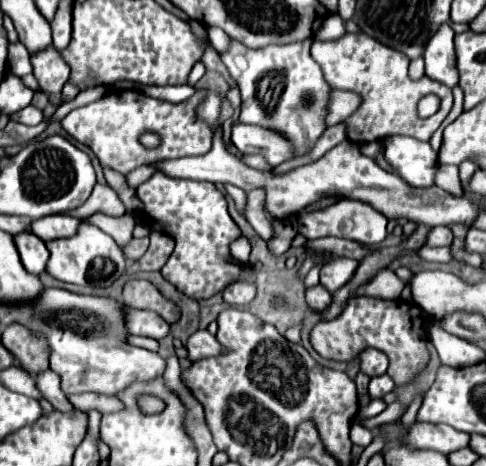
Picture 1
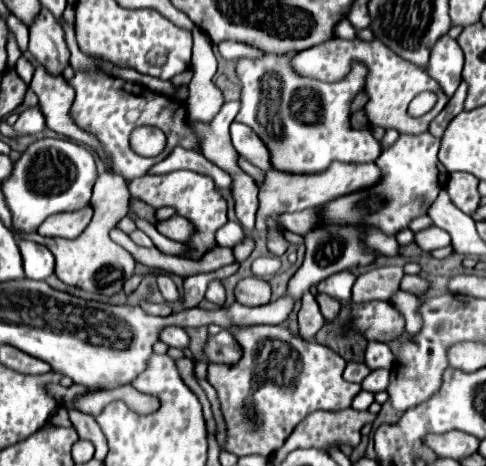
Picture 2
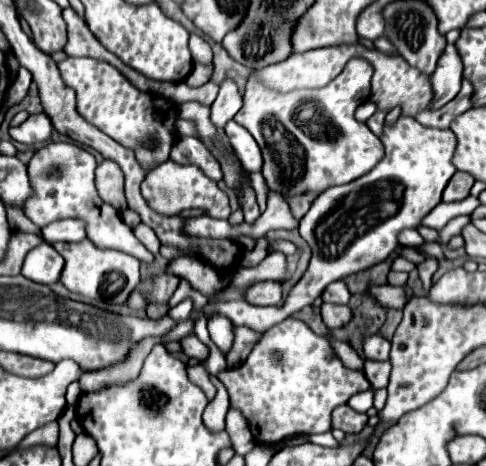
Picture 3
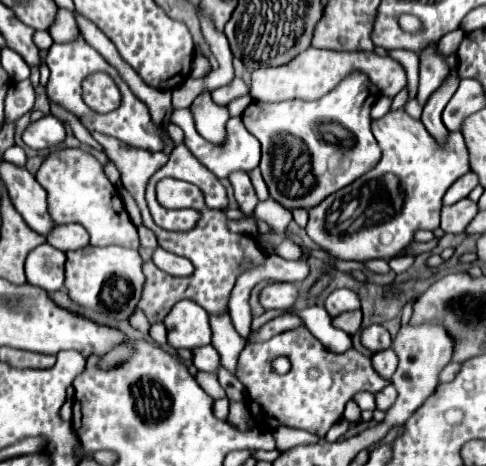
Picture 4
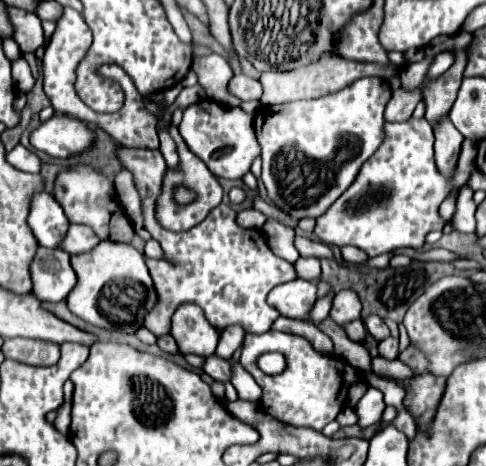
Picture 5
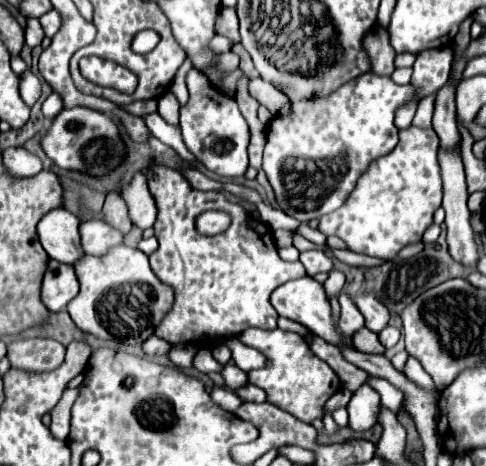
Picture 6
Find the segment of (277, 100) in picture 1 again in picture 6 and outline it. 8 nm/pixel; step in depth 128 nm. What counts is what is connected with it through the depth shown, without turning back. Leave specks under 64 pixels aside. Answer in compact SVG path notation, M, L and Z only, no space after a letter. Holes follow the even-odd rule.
M368 72L338 88L330 98L292 104L296 116L274 118L266 134L262 168L276 192L280 208L300 222L310 222L312 218L322 218L338 210L370 162L392 152L398 144L398 128L394 126L396 110L416 98L418 92L412 84L400 86L390 76Z

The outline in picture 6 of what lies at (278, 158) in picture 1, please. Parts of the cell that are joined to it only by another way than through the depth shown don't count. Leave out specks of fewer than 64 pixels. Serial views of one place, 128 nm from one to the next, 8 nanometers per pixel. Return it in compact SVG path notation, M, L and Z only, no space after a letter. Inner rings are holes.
M194 68L186 76L190 98L180 108L180 130L182 140L186 148L196 156L198 162L202 162L208 170L216 172L218 176L242 176L248 168L248 124L244 116L238 110L238 104L234 98L222 94L218 88L210 84L204 72L196 72Z

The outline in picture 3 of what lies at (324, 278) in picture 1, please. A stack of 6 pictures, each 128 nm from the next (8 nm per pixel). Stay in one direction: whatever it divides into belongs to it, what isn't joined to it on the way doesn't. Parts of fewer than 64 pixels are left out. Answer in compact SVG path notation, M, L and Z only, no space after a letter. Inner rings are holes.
M338 280L336 284L330 284L324 290L322 302L328 302L328 304L348 304L350 302L350 292L348 292L346 284L342 280Z

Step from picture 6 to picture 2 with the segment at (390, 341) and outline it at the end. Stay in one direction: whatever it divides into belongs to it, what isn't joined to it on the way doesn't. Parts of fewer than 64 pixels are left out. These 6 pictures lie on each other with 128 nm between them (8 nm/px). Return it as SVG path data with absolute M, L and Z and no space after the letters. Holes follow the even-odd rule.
M372 370L364 382L362 382L362 388L368 390L368 392L380 392L380 390L386 390L388 386L388 376L390 376L390 370Z

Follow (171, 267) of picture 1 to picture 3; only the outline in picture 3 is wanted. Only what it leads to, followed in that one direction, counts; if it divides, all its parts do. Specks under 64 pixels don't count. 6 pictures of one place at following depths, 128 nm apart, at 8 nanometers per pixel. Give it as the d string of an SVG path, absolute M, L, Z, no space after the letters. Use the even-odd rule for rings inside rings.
M172 160L162 162L144 178L142 196L152 210L164 216L178 216L184 208L202 208L212 218L228 218L232 212L228 196L218 188L214 180L210 180L200 168L194 168L194 164L178 164Z

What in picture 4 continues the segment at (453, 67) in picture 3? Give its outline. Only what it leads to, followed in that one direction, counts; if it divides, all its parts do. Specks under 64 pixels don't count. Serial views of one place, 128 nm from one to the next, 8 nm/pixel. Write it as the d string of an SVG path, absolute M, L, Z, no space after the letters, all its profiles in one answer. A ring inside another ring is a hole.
M452 70L452 76L450 76L448 84L444 84L444 88L440 92L436 92L436 96L432 96L432 100L428 100L428 104L424 108L424 114L422 114L422 122L424 122L426 130L440 144L446 144L446 140L450 136L448 128L442 122L442 110L446 108L446 104L454 96L456 88L458 88L458 76L456 76L456 70Z

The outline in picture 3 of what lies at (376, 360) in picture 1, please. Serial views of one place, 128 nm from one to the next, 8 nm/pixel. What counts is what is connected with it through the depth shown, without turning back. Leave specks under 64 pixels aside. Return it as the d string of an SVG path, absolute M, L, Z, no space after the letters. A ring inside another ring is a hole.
M372 334L364 338L364 354L368 360L388 360L388 352L390 352L390 342L384 336Z

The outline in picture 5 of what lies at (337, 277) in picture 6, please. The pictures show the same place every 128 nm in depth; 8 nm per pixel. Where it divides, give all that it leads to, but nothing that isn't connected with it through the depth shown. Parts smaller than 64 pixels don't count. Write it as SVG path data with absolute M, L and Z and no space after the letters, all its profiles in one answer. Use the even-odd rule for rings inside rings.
M330 288L328 292L326 292L326 296L322 296L322 298L318 298L318 302L314 304L314 308L312 308L312 316L316 316L316 320L314 320L314 324L320 324L326 316L328 316L328 312L330 312L330 304L332 304L332 296L334 296L334 290Z

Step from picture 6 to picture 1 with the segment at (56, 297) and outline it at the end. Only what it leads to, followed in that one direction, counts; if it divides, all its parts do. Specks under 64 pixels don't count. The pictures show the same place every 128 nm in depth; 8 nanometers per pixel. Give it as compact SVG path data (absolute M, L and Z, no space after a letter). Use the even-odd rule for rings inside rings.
M22 232L22 234L16 234L14 236L14 242L16 242L16 248L20 252L20 258L22 258L22 264L24 268L30 272L30 274L42 274L46 270L46 262L50 258L50 252L46 248L46 244L30 234L30 232Z

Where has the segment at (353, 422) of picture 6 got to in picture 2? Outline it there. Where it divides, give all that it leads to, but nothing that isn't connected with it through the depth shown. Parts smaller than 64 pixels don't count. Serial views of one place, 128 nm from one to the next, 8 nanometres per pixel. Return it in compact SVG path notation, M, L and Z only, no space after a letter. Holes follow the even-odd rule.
M362 390L362 392L354 398L352 408L354 408L354 410L368 410L368 406L370 406L372 402L374 402L374 394L372 394L372 392Z

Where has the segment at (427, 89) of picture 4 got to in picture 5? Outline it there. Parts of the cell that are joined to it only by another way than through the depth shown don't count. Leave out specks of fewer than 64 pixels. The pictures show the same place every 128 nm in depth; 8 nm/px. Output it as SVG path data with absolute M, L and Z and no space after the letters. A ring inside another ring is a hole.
M468 48L462 50L454 50L454 64L448 72L444 72L444 76L440 76L440 80L436 80L436 84L432 84L432 88L428 88L428 96L424 96L426 102L426 120L434 126L440 120L448 118L452 104L456 102L456 94L458 88L462 84L464 78L464 68L468 64Z

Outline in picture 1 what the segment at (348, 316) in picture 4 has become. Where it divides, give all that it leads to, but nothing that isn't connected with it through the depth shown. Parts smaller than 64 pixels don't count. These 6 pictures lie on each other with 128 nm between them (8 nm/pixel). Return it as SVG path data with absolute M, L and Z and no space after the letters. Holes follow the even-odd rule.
M314 286L306 290L306 302L310 308L314 308L316 312L324 312L330 304L332 304L332 294L324 288L324 286Z

